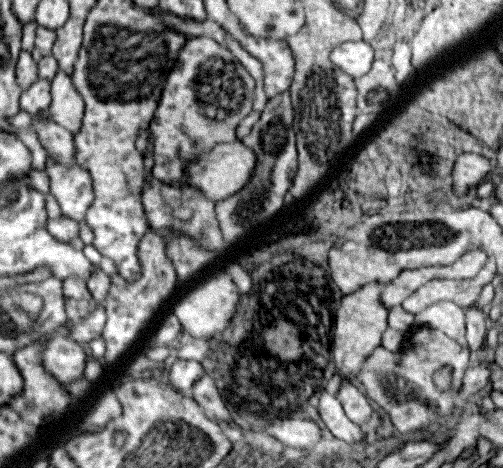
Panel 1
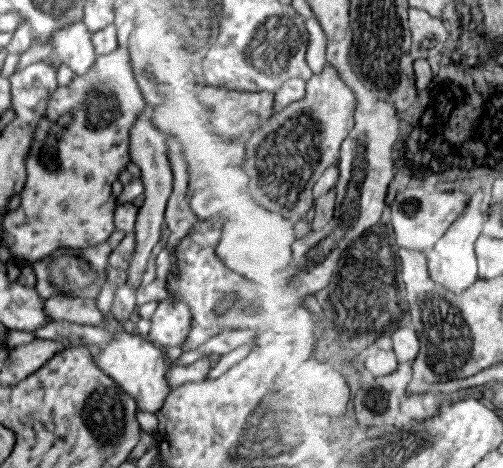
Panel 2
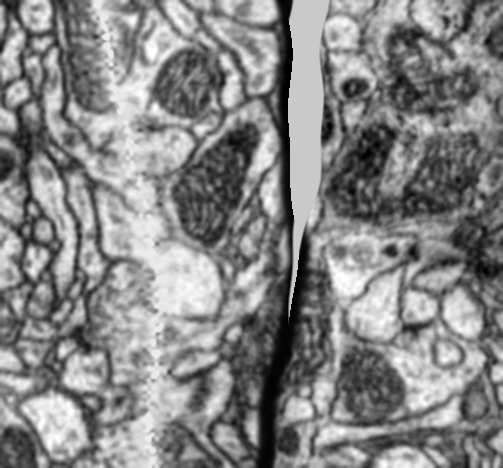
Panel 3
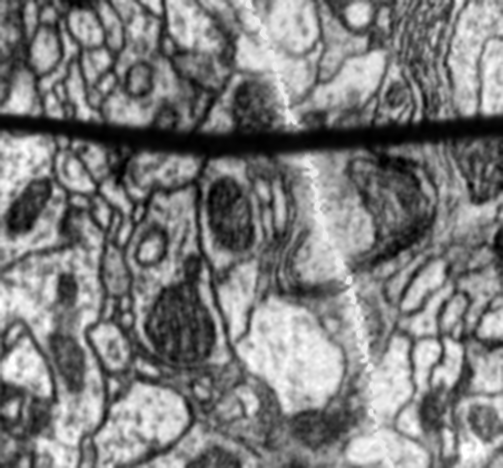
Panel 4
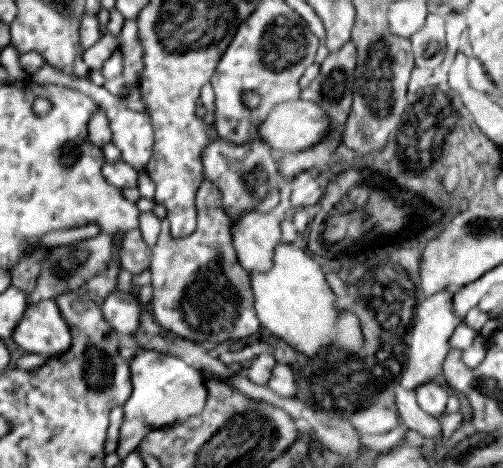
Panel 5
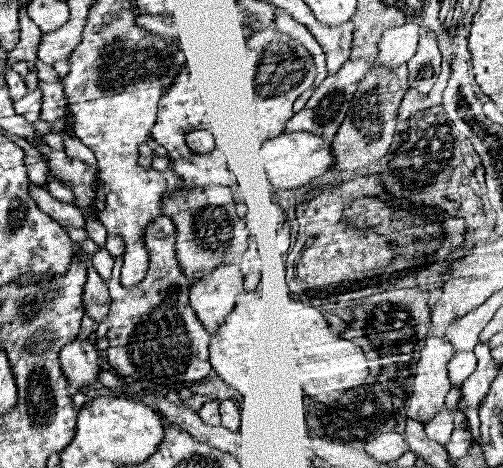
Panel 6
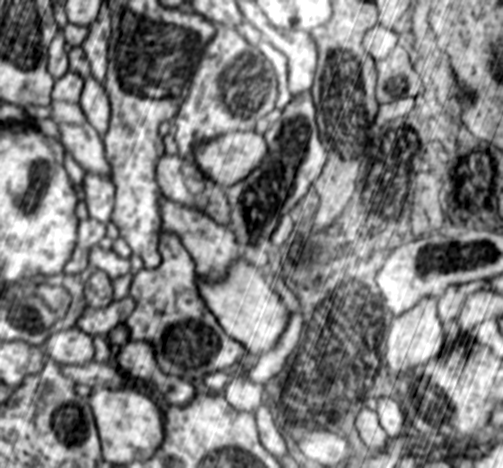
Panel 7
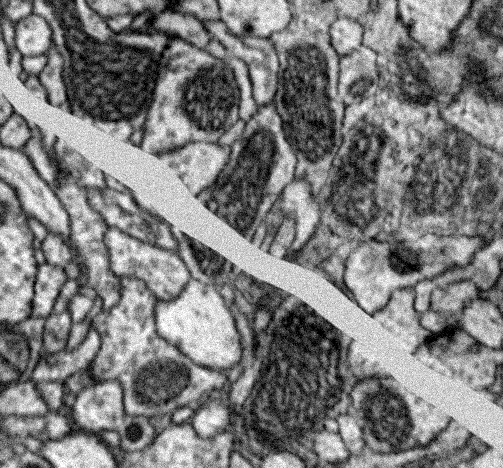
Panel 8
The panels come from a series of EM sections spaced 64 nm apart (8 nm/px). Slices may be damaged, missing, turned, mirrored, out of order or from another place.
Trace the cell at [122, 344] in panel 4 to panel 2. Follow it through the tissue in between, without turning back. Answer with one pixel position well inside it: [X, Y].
[82, 311]

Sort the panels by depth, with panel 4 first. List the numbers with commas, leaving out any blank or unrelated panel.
4, 6, 5, 1, 7, 8, 3, 2

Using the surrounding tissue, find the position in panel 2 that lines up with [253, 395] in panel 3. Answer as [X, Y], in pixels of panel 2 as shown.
[320, 355]

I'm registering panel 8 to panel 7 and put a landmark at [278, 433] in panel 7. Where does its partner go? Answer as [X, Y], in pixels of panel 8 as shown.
[249, 464]

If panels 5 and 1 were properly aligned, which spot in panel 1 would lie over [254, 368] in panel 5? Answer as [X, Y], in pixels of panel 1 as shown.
[173, 376]

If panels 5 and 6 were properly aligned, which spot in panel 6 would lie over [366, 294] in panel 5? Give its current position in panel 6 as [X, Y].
[358, 323]

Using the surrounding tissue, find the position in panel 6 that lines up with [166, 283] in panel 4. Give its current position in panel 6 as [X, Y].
[146, 304]

